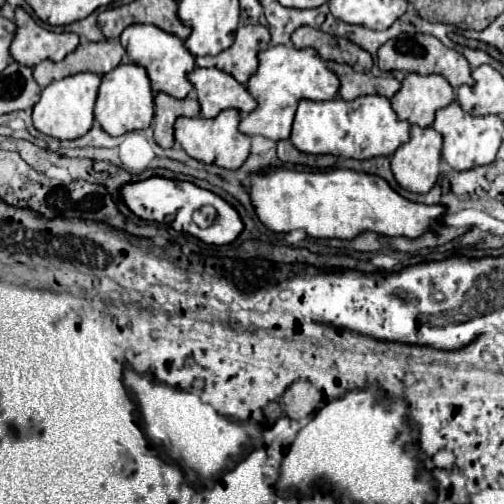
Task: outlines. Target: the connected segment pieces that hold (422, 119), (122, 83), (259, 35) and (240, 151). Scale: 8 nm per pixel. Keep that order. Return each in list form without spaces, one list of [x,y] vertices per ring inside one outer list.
[[[407,73],[401,81],[401,89],[391,99],[391,105],[399,119],[411,125],[429,127],[435,119],[435,111],[455,101],[455,91],[441,75]]]
[[[121,63],[101,77],[101,87],[95,103],[95,119],[109,135],[123,135],[125,131],[147,129],[153,121],[153,89],[141,65]]]
[[[241,25],[235,29],[235,41],[229,49],[221,51],[219,55],[205,55],[195,57],[199,67],[217,67],[239,83],[247,83],[247,79],[257,71],[257,55],[259,51],[269,47],[269,29],[263,25]]]
[[[225,109],[213,119],[179,117],[175,121],[175,141],[179,141],[179,145],[187,151],[187,155],[191,155],[197,161],[215,163],[225,169],[239,169],[247,159],[249,147],[251,147],[251,137],[237,129],[239,121],[241,121],[241,115],[237,109]]]

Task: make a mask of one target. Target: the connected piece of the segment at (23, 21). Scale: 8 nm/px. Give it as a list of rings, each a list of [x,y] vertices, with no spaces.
[[[15,9],[17,33],[11,43],[11,57],[27,67],[35,67],[43,59],[61,61],[79,45],[75,33],[55,33],[37,25],[23,9]]]

